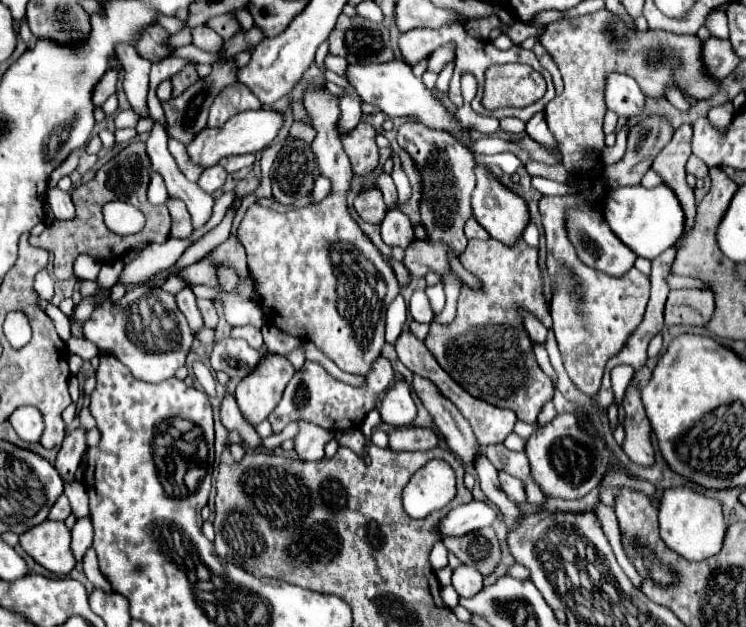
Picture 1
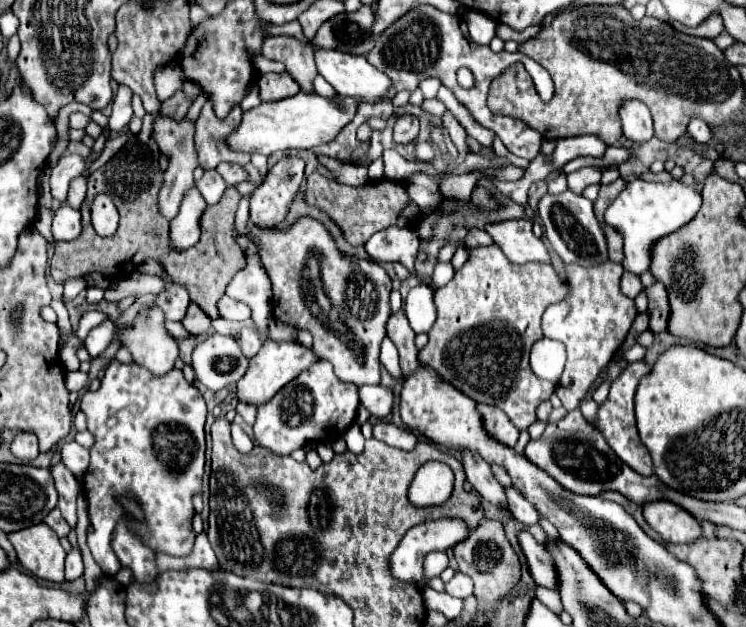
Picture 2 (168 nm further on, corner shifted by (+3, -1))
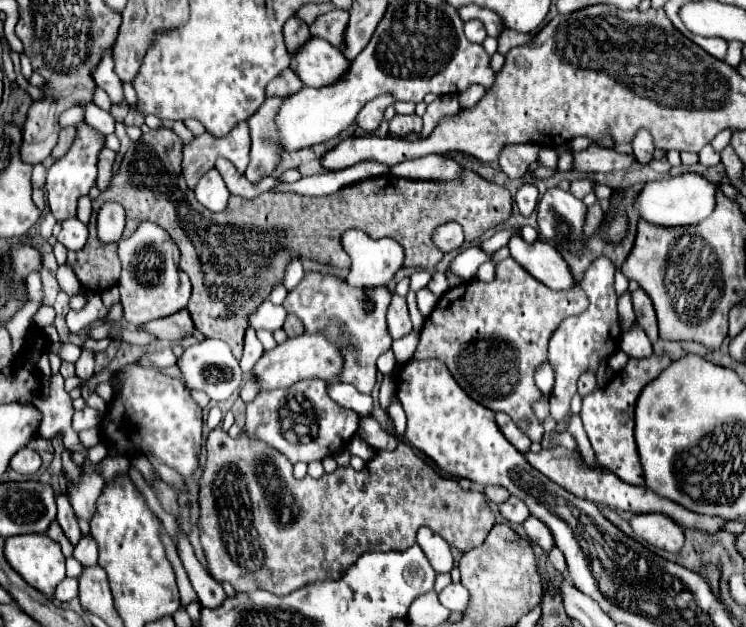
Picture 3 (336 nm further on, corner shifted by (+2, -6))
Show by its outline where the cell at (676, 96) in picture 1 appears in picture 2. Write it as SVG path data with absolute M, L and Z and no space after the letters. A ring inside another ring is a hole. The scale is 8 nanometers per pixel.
M692 120L690 126L688 126L688 132L690 132L690 136L692 136L696 142L700 142L700 144L708 144L708 142L712 140L712 132L710 132L708 124L702 122L702 120Z

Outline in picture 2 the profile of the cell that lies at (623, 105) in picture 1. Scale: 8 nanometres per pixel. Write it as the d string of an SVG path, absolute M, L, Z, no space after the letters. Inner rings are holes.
M638 100L624 102L622 110L620 110L620 118L622 118L622 126L624 126L624 136L628 140L648 142L654 136L650 110L642 102L638 102Z

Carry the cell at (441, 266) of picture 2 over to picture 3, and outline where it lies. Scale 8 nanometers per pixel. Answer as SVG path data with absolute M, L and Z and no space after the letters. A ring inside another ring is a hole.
M467 247L457 257L453 257L449 261L447 271L451 275L463 279L463 281L469 281L475 275L479 263L483 263L483 261L491 261L491 255L489 253L483 253L479 247Z

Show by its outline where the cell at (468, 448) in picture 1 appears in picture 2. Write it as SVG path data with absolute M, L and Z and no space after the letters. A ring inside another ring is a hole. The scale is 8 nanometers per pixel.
M460 454L464 460L464 472L468 482L474 486L474 490L492 506L500 508L506 506L506 490L504 486L498 484L498 480L492 476L490 466L486 462L482 462L480 458L474 458L472 454Z

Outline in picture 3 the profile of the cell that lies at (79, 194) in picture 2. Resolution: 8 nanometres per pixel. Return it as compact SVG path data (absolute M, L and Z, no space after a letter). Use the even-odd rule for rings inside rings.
M83 195L83 199L79 199L79 205L77 205L77 217L87 223L89 217L91 217L91 199L87 195Z

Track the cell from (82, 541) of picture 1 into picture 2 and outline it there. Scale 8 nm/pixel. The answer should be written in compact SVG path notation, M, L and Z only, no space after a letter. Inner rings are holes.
M72 550L68 556L66 556L66 580L68 582L74 582L76 578L80 578L84 574L84 564L82 564L82 556L78 550Z

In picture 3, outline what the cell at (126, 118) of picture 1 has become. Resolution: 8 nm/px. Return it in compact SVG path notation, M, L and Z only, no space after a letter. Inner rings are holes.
M75 106L65 110L59 117L59 125L61 128L76 125L77 123L84 121L84 109L81 106Z

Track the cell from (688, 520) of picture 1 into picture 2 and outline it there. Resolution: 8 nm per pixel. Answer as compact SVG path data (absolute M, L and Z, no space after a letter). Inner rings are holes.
M650 502L642 508L642 514L650 528L670 544L690 544L702 534L700 522L672 502Z

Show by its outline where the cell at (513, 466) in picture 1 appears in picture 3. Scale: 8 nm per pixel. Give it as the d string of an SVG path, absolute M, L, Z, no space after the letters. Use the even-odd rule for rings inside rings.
M485 487L485 495L493 501L493 503L503 503L509 497L509 491L503 487Z

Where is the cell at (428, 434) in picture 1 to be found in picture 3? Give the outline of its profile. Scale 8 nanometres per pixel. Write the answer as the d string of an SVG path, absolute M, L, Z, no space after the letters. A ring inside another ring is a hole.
M373 417L361 419L359 421L359 431L357 431L373 449L385 449L385 451L393 451L399 445L399 439L389 433L387 429L383 429Z

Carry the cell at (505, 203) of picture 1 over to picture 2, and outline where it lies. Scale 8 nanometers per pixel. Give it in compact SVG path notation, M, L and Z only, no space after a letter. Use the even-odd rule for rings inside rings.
M508 220L500 224L488 224L486 232L502 248L506 258L514 264L540 262L550 264L550 254L542 240L532 234L530 220Z

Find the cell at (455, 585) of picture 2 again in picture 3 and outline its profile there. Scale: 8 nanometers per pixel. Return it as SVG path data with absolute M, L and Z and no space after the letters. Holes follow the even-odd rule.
M451 583L439 593L439 601L451 611L465 611L469 603L469 591L461 583Z

